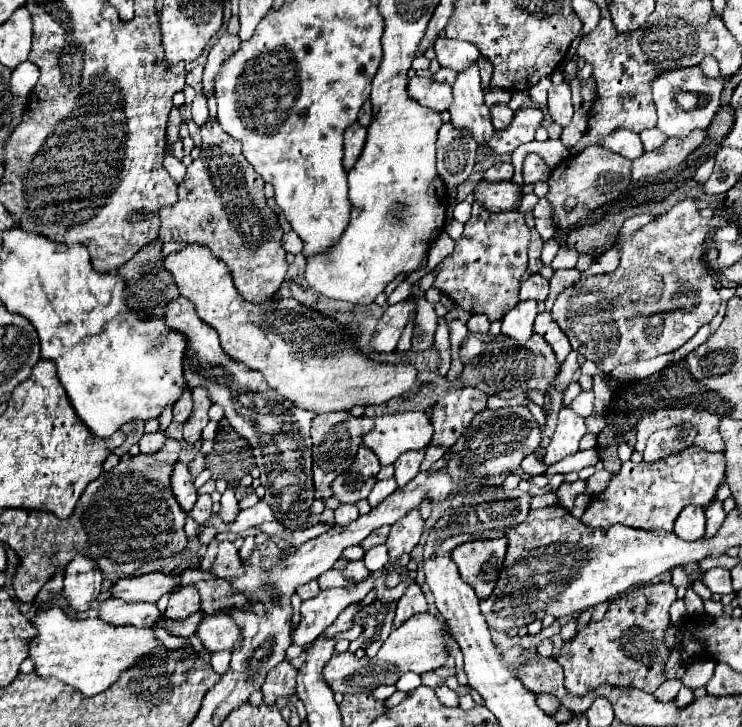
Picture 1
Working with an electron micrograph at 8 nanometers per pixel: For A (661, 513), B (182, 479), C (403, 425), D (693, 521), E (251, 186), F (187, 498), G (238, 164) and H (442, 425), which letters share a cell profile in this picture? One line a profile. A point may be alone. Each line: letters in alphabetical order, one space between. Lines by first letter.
A
B F
C
D
E G
H

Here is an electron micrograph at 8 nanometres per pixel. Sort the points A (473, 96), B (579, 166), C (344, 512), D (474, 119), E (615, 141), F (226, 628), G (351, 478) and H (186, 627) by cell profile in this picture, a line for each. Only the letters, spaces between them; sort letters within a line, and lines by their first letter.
A D
B
C
E
F
G
H

